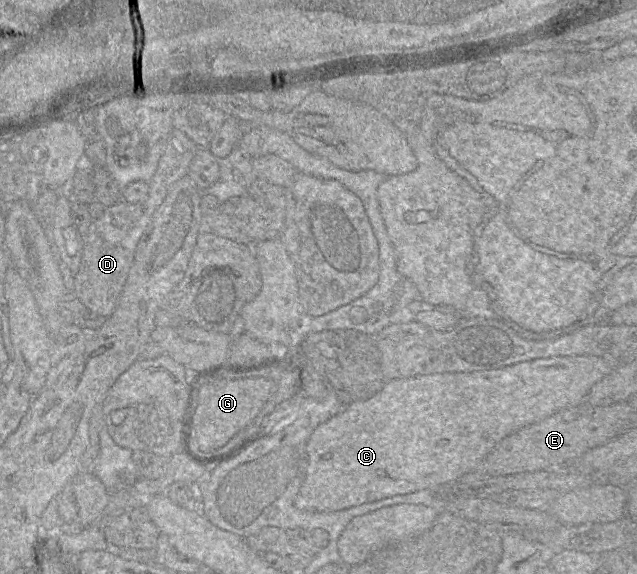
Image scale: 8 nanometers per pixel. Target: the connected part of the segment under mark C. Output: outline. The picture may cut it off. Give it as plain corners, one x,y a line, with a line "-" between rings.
556,356
524,361
492,370
435,373
389,380
373,397
366,400
354,400
343,412
320,424
313,431
306,445
308,455
306,477
295,497
294,505
297,509
307,511
339,511
395,495
433,489
439,485
456,481
463,475
474,471
484,457
508,435
523,427
537,423
559,410
585,402
591,388
611,373
616,366
618,365
597,356

